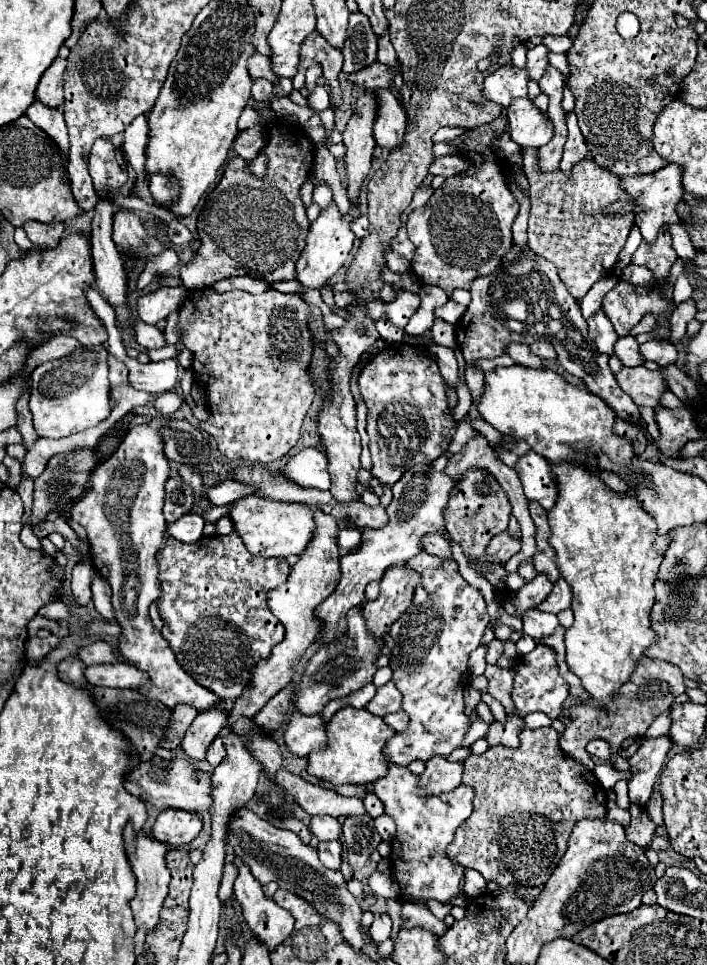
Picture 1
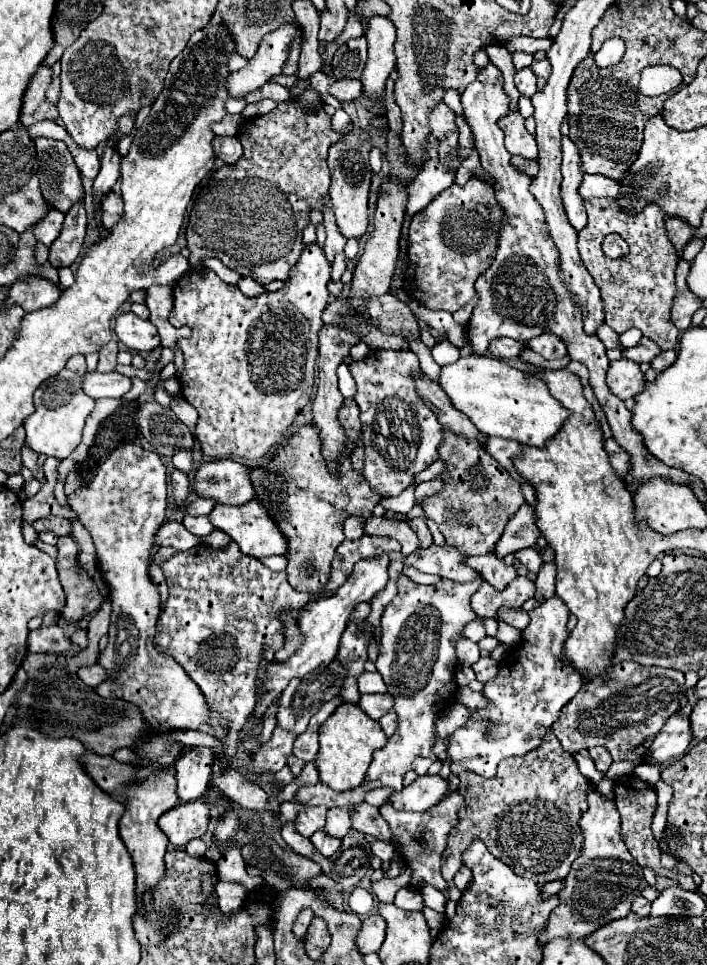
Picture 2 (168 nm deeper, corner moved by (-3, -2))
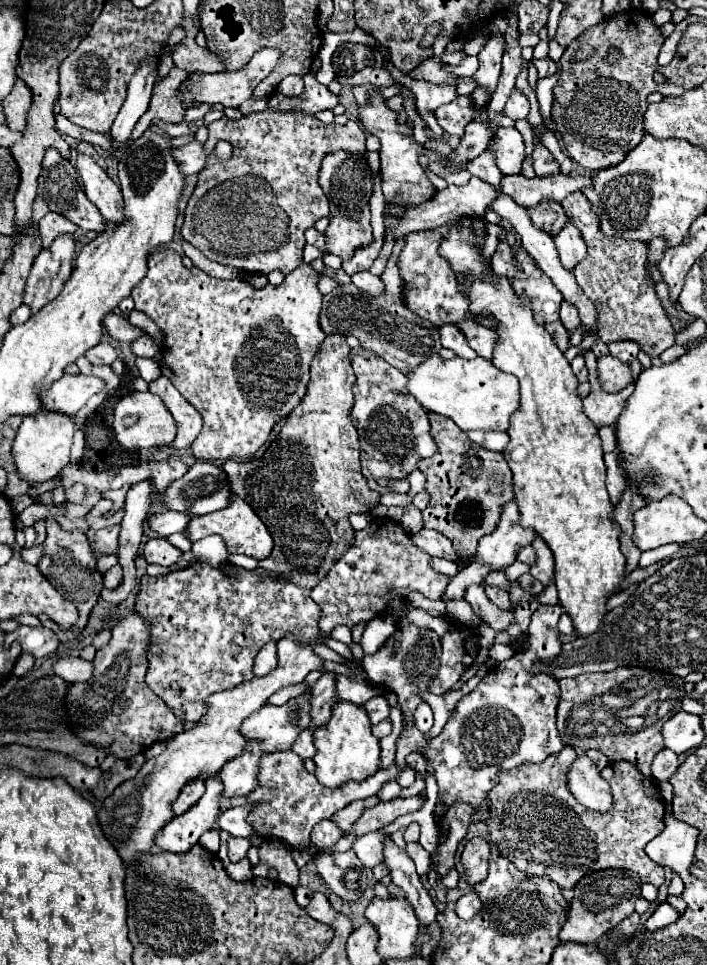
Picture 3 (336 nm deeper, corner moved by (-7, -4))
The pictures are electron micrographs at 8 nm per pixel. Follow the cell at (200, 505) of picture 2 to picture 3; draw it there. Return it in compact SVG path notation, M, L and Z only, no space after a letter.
M166 511L166 513L154 515L154 517L150 519L150 529L156 531L160 537L168 537L168 535L172 535L172 533L184 531L192 519L194 519L194 515L190 515L190 513Z

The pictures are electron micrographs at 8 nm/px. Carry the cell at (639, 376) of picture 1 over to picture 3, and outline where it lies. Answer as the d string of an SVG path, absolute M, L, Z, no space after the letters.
M600 357L598 359L598 377L600 385L608 393L618 393L630 383L634 383L632 369L628 363L618 361L616 357Z

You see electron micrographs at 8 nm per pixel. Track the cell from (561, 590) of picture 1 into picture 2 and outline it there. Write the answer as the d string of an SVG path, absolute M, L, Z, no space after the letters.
M558 597L546 599L540 607L528 613L530 623L526 631L522 631L522 641L504 655L498 665L498 675L484 683L482 695L490 705L472 709L468 721L450 735L446 751L454 775L472 771L484 777L492 777L502 759L514 755L522 757L538 749L544 735L556 723L560 709L580 691L584 681L580 673L566 667L564 659L568 613L568 607Z

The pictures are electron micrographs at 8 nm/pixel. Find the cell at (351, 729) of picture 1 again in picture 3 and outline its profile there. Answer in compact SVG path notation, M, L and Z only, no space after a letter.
M340 701L334 705L334 713L330 721L316 729L314 745L318 753L314 755L316 777L328 789L338 789L348 781L364 781L380 769L380 741L372 735L372 723L364 707Z

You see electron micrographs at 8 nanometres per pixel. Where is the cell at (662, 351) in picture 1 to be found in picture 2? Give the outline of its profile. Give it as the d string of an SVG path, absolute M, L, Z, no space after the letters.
M642 337L642 339L638 341L638 345L634 345L634 347L630 347L630 349L624 349L624 351L622 351L622 357L630 359L630 361L634 361L634 363L650 363L658 353L660 353L660 347L658 347L654 341Z

